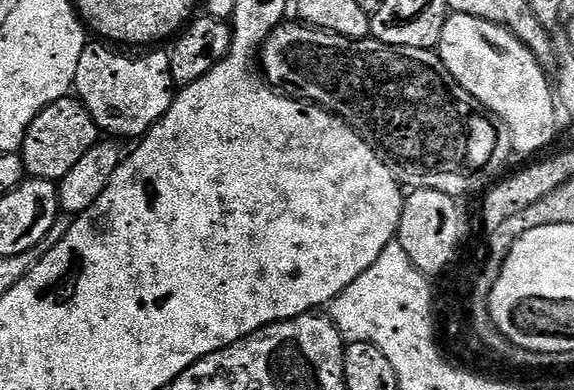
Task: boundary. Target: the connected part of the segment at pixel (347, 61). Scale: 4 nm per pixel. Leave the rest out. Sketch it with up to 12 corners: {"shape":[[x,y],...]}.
{"shape":[[282,22],[259,70],[398,183],[462,197],[514,150],[436,50]]}

